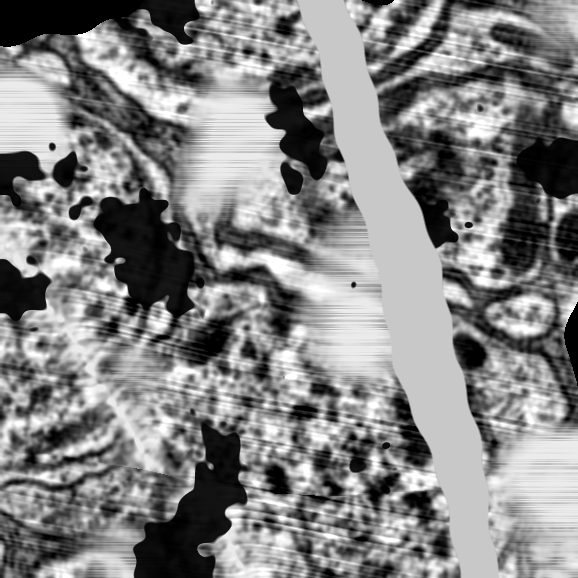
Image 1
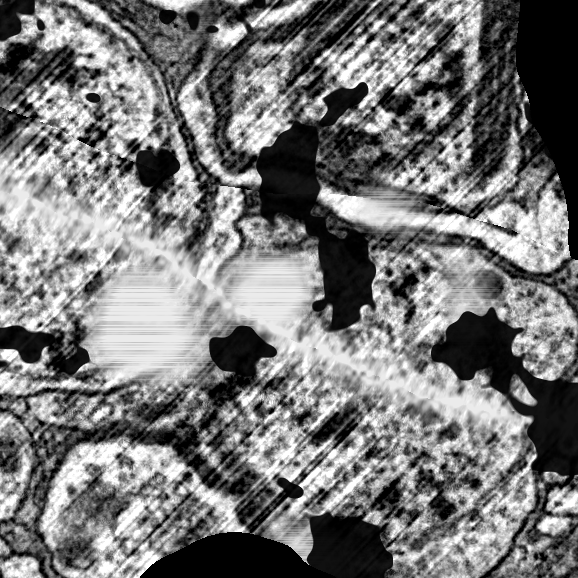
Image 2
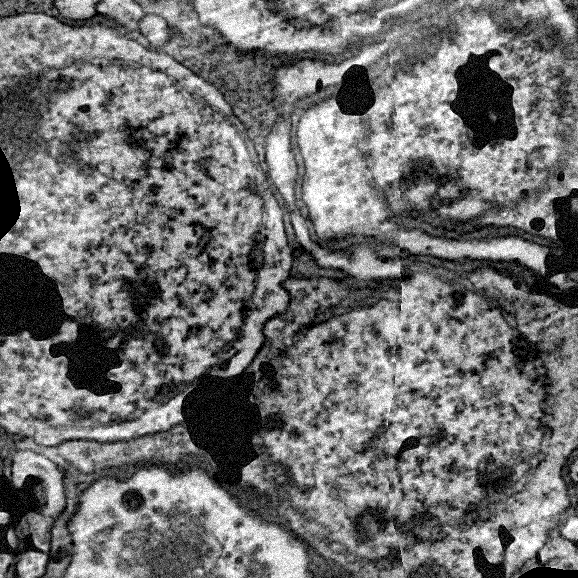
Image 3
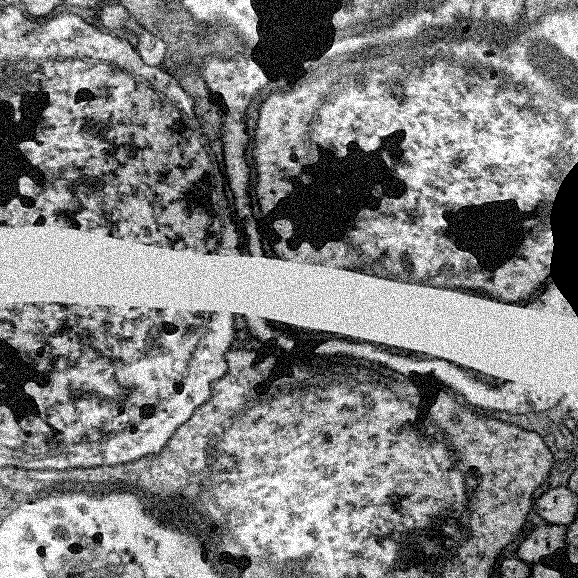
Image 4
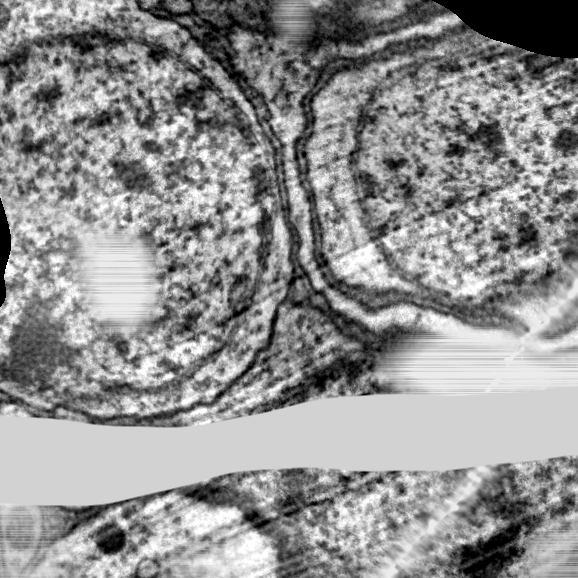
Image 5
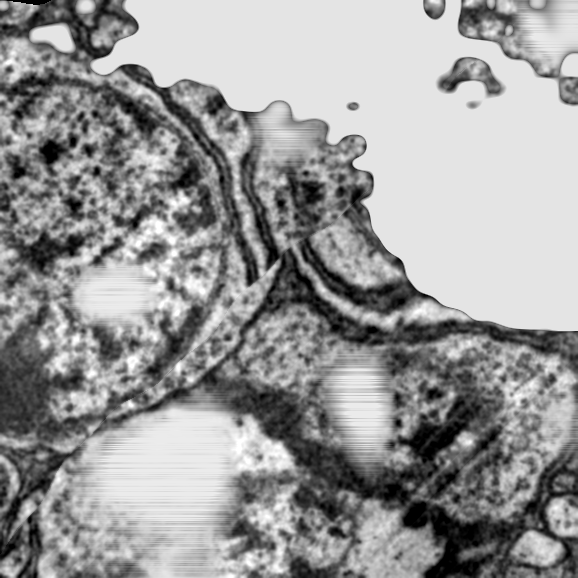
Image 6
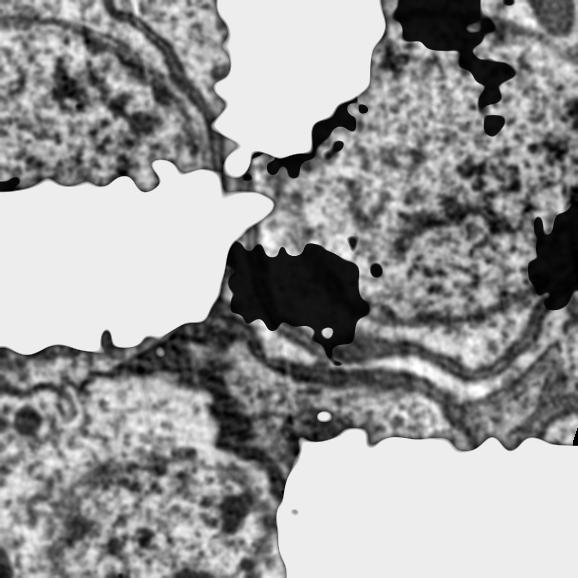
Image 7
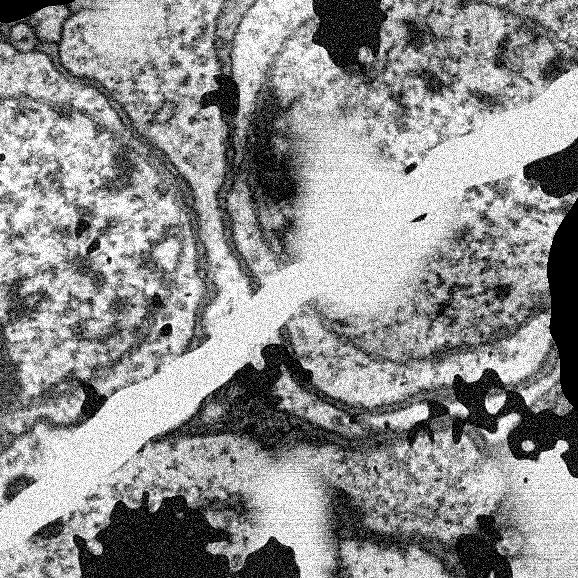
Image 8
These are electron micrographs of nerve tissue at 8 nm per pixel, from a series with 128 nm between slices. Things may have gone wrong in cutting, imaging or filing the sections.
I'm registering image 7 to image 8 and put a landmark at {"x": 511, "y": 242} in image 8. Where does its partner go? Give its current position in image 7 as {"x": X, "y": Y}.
{"x": 508, "y": 223}

